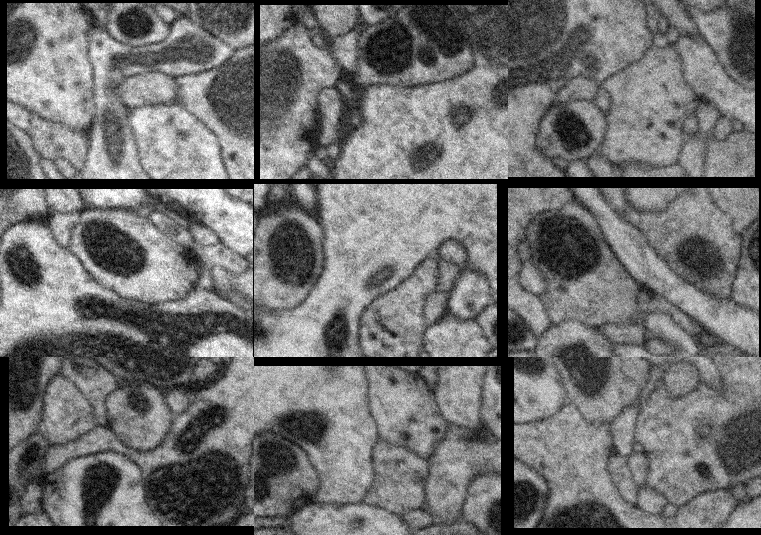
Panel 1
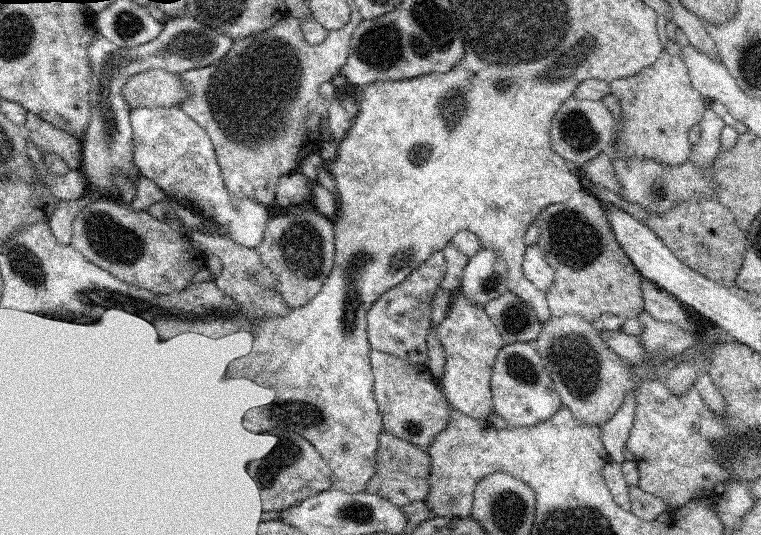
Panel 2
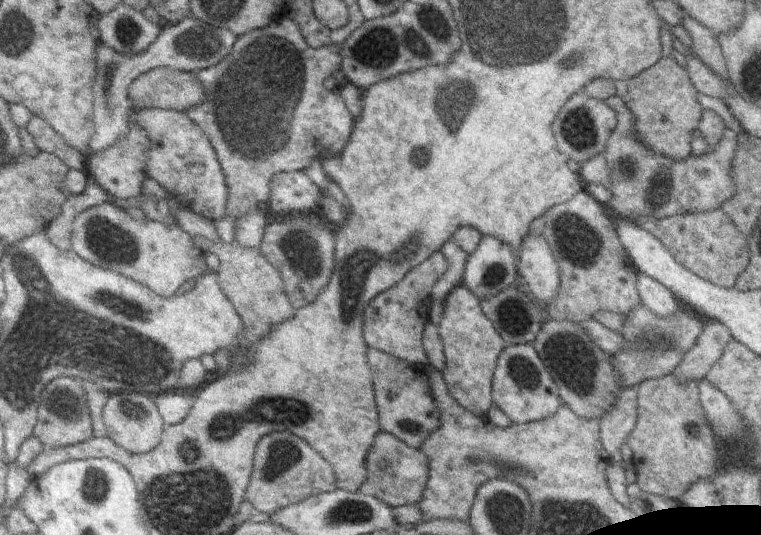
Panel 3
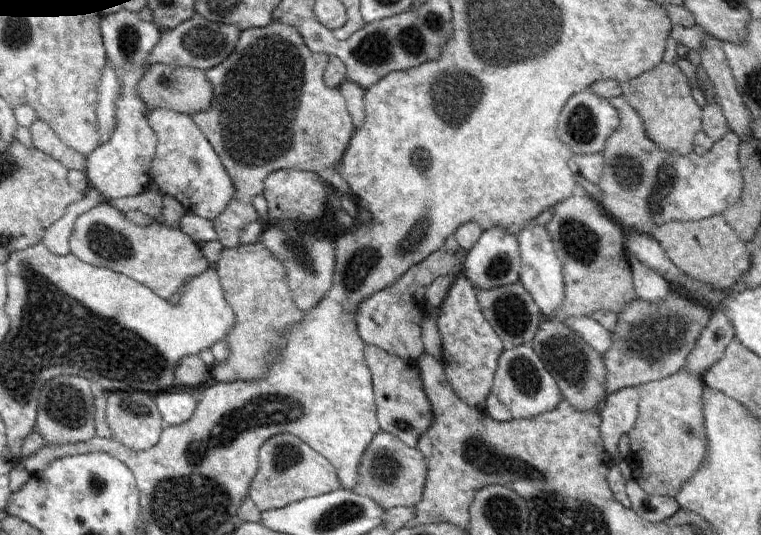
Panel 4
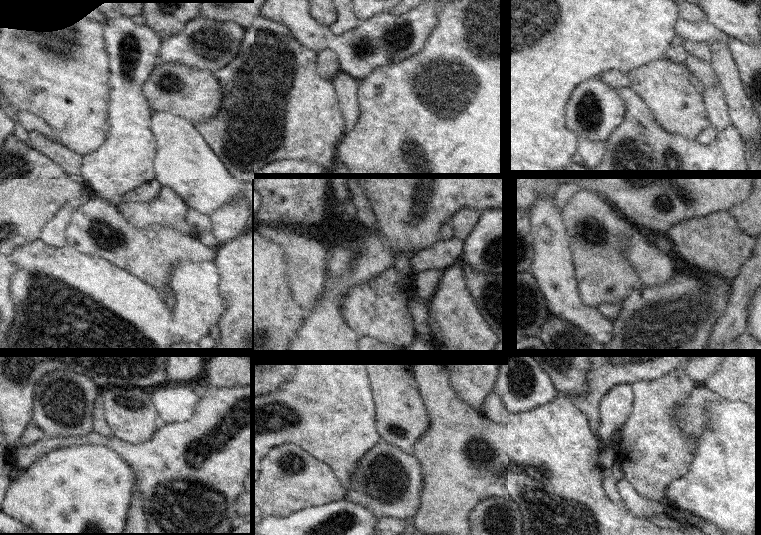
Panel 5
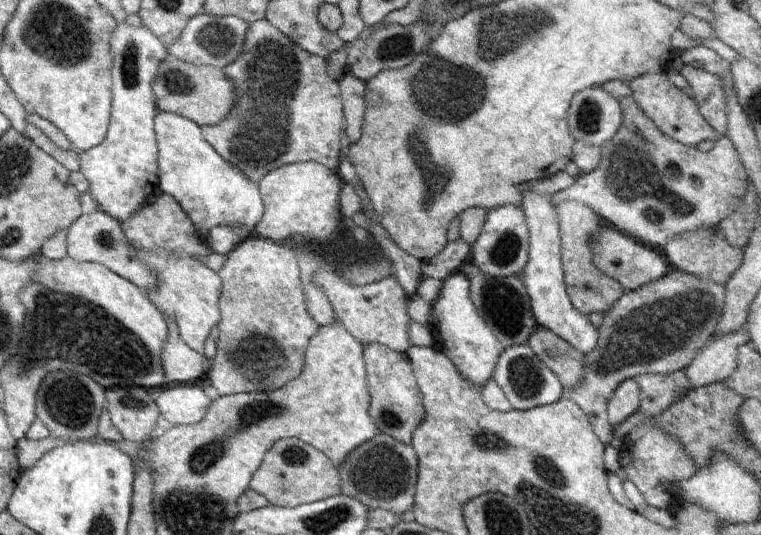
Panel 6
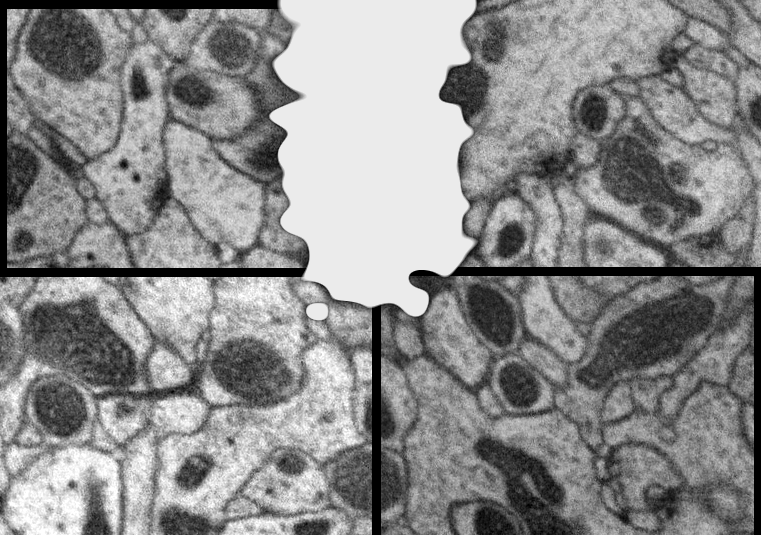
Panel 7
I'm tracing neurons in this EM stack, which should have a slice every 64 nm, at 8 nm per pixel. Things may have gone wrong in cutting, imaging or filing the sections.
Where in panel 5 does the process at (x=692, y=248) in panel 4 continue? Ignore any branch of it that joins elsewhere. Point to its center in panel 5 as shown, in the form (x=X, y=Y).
(x=715, y=244)

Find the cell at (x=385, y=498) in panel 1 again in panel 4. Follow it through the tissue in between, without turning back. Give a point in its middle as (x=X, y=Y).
(x=395, y=476)

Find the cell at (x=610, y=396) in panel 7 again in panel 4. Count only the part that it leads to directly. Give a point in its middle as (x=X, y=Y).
(x=618, y=416)

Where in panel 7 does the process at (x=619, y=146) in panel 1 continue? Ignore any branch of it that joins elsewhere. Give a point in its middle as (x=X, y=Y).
(x=673, y=110)

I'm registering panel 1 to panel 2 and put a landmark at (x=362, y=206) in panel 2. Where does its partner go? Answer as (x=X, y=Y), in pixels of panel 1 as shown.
(x=351, y=211)

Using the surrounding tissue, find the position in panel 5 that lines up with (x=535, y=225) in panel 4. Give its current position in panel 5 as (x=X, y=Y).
(x=545, y=217)

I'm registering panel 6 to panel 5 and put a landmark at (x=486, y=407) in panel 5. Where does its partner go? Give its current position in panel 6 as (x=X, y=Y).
(x=485, y=399)

